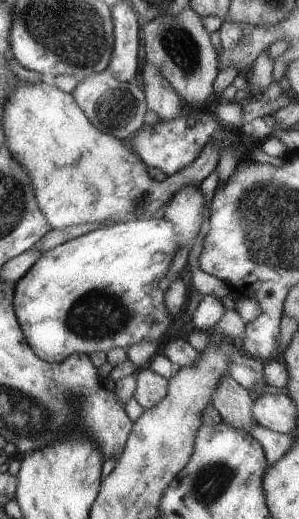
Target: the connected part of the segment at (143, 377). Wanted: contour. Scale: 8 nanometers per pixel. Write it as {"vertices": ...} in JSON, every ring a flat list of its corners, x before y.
{"vertices":[[139,369,134,377,137,386,133,396,145,410,155,407,167,395,168,379,152,369]]}

